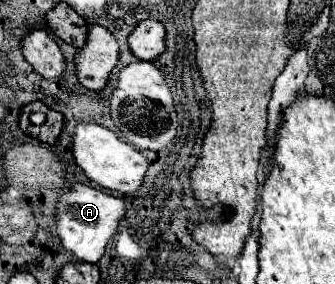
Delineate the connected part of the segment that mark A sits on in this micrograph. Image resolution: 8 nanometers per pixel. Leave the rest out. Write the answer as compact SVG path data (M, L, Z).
M75 184L55 200L55 206L53 206L55 236L59 238L59 244L79 260L97 264L105 252L109 238L117 234L117 226L123 216L125 216L123 198L107 194L105 190L99 190L93 186Z

